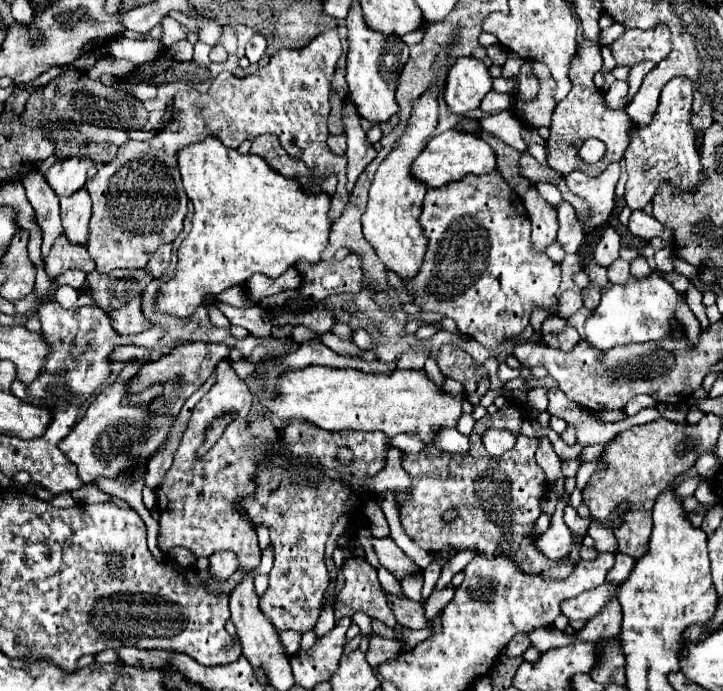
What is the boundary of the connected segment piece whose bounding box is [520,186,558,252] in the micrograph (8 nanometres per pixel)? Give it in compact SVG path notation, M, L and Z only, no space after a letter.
M530 186L528 192L524 192L522 202L526 206L526 212L532 220L532 242L534 248L538 252L544 252L554 240L556 240L556 232L558 232L558 212L556 208L546 202L536 186Z

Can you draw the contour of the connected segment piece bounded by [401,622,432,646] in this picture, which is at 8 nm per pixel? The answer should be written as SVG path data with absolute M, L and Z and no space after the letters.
M432 622L426 628L422 628L422 630L410 630L403 627L401 632L404 637L402 644L415 646L418 642L426 640L428 636L432 636Z

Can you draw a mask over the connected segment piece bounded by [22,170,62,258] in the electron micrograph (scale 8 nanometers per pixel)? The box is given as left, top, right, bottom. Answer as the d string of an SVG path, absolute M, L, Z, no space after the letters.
M32 170L26 178L24 178L24 188L26 188L26 196L36 212L36 222L42 228L42 258L48 254L48 248L52 246L52 242L62 234L62 224L60 224L60 202L58 196L52 192L52 188L48 188L46 180L42 174L38 174L38 170Z

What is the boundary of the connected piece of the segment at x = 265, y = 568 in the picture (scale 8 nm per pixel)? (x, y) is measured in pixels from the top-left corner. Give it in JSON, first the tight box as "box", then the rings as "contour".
{"box":[252,546,272,578],"contour":[[[268,546],[268,548],[264,550],[264,554],[262,554],[260,564],[252,570],[252,578],[254,578],[254,576],[260,576],[260,574],[268,574],[270,568],[272,568],[272,548]]]}

